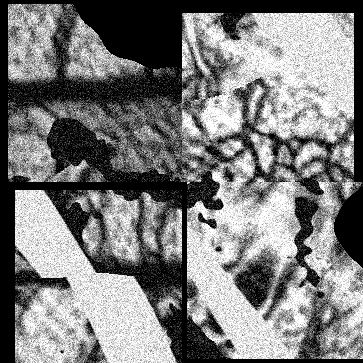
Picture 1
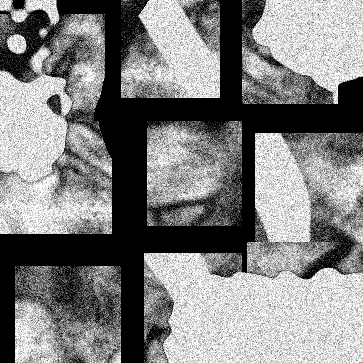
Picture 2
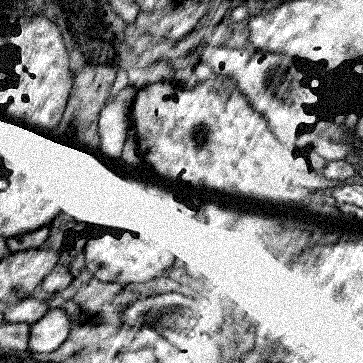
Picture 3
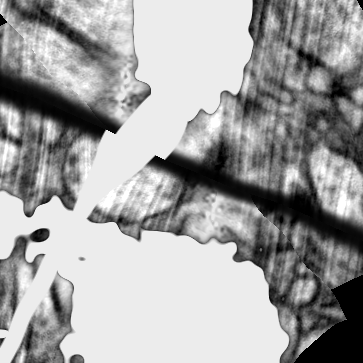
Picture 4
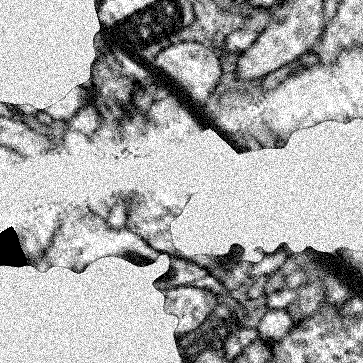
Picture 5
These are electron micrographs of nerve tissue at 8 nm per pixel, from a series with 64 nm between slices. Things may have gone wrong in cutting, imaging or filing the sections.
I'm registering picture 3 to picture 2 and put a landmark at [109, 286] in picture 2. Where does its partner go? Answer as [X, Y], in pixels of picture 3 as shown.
[120, 26]

